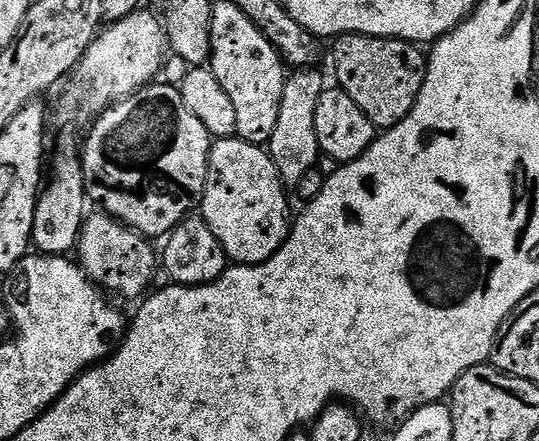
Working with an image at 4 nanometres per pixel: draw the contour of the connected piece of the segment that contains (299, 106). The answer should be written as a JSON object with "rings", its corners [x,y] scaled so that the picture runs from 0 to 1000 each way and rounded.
{"rings":[[[551,154],[529,179],[525,227],[518,236],[518,274],[510,281],[510,308],[495,327],[501,358],[531,424],[549,424],[562,395],[586,379],[592,356],[584,308],[584,236],[607,200],[596,179],[594,156]]]}

